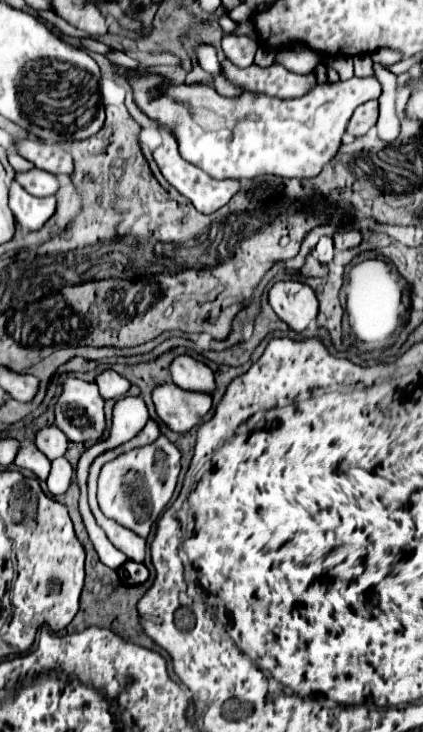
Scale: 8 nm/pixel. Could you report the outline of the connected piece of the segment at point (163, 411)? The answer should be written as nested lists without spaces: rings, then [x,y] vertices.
[[[176,384],[154,386],[152,402],[160,420],[174,432],[188,432],[198,426],[212,408],[212,398],[206,392],[186,392]]]

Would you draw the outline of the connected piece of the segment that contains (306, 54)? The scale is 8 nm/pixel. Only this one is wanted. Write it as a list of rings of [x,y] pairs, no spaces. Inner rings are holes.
[[[304,48],[304,50],[280,50],[274,56],[274,64],[282,64],[286,70],[296,74],[308,74],[318,66],[316,52]]]

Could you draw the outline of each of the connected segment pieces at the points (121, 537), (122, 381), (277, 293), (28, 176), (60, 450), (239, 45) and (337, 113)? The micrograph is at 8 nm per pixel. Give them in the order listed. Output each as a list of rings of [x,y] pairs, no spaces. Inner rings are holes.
[[[88,498],[88,504],[90,504],[90,510],[94,512],[94,518],[98,520],[98,526],[106,532],[106,536],[110,538],[110,542],[112,542],[120,552],[124,552],[130,560],[134,560],[134,562],[144,562],[146,552],[148,552],[146,540],[140,538],[138,534],[134,534],[132,530],[120,526],[118,522],[106,518],[106,516],[100,512],[96,500]]]
[[[110,368],[96,374],[94,382],[96,382],[102,398],[120,398],[130,388],[130,382],[126,378],[122,378],[118,372],[110,370]]]
[[[298,280],[276,282],[268,292],[268,304],[296,332],[302,332],[318,314],[314,290]]]
[[[32,168],[28,172],[16,172],[14,180],[22,188],[26,188],[26,192],[30,192],[32,196],[52,196],[58,190],[58,182],[54,174],[38,168]]]
[[[46,426],[46,428],[42,428],[42,430],[36,432],[36,446],[50,460],[54,460],[58,456],[64,456],[66,446],[68,446],[68,438],[56,426]]]
[[[224,36],[222,38],[222,50],[226,58],[232,64],[238,64],[240,68],[248,68],[254,64],[254,54],[256,54],[258,44],[252,42],[248,36]]]
[[[142,66],[118,70],[126,76],[138,108],[162,128],[170,128],[178,140],[180,156],[202,168],[208,176],[224,180],[244,180],[258,178],[266,174],[274,176],[296,176],[296,178],[314,178],[320,174],[322,166],[334,158],[338,146],[342,144],[342,134],[346,132],[348,120],[356,106],[378,100],[382,94],[380,82],[374,76],[368,78],[350,78],[336,84],[316,84],[306,96],[294,100],[278,100],[272,96],[234,96],[224,98],[214,88],[202,82],[194,84],[170,84],[158,74],[146,74]]]

